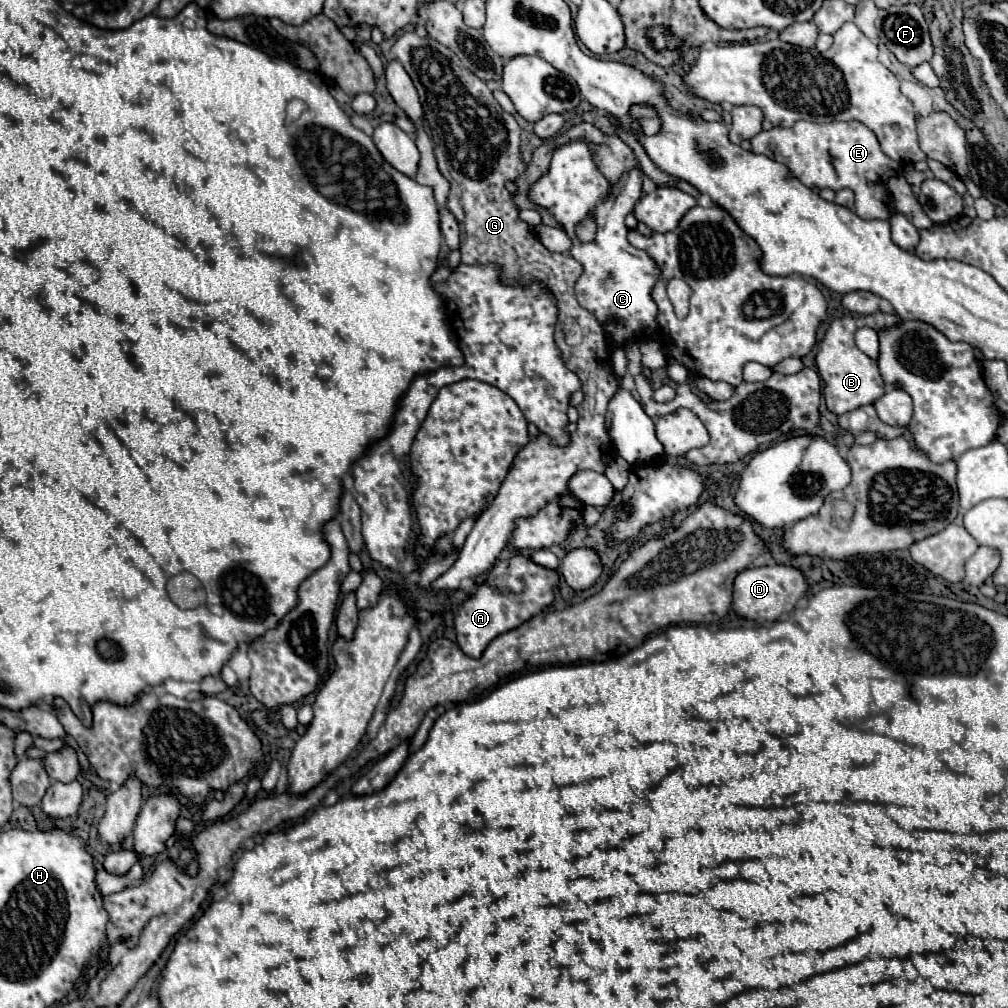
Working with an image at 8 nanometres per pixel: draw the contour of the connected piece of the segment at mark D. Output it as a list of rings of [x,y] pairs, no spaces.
[[[767,564],[761,568],[743,570],[735,576],[735,592],[733,592],[733,610],[735,614],[753,620],[753,622],[775,622],[781,614],[789,614],[795,608],[795,602],[805,596],[807,582],[805,576],[791,566]]]

